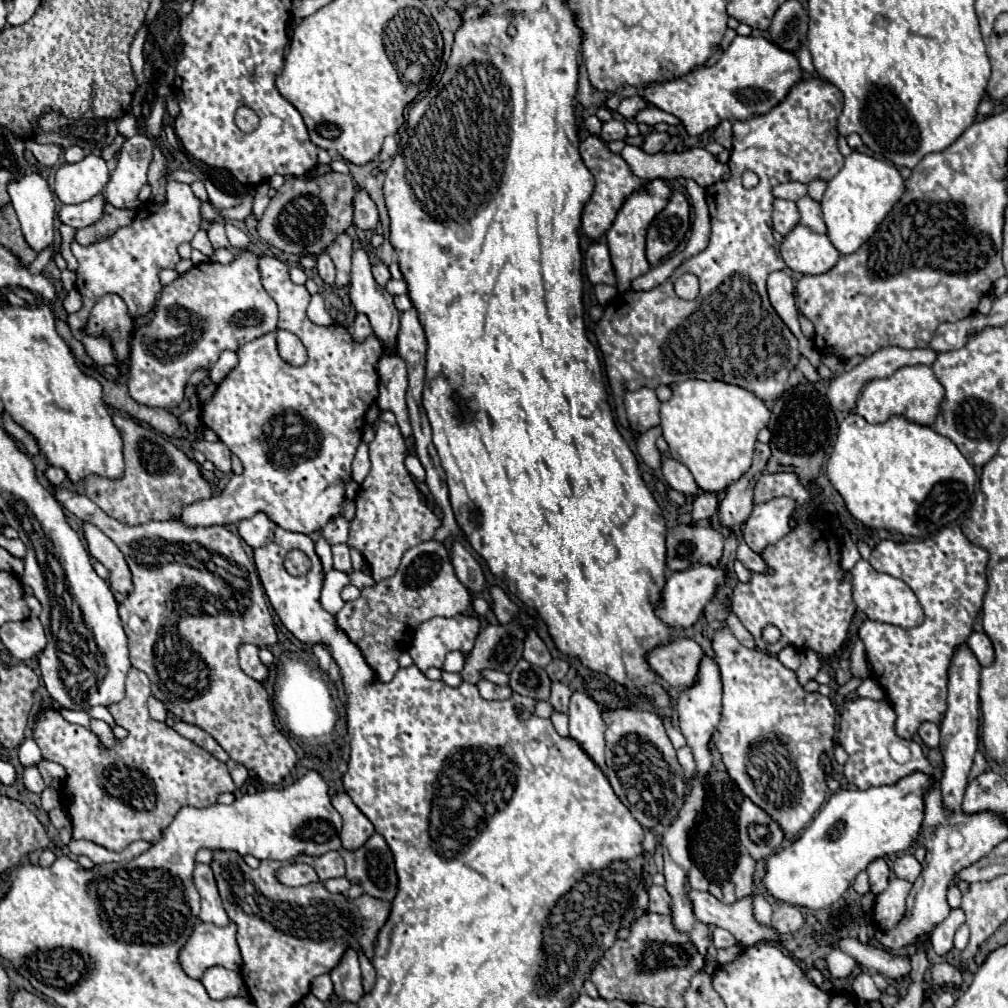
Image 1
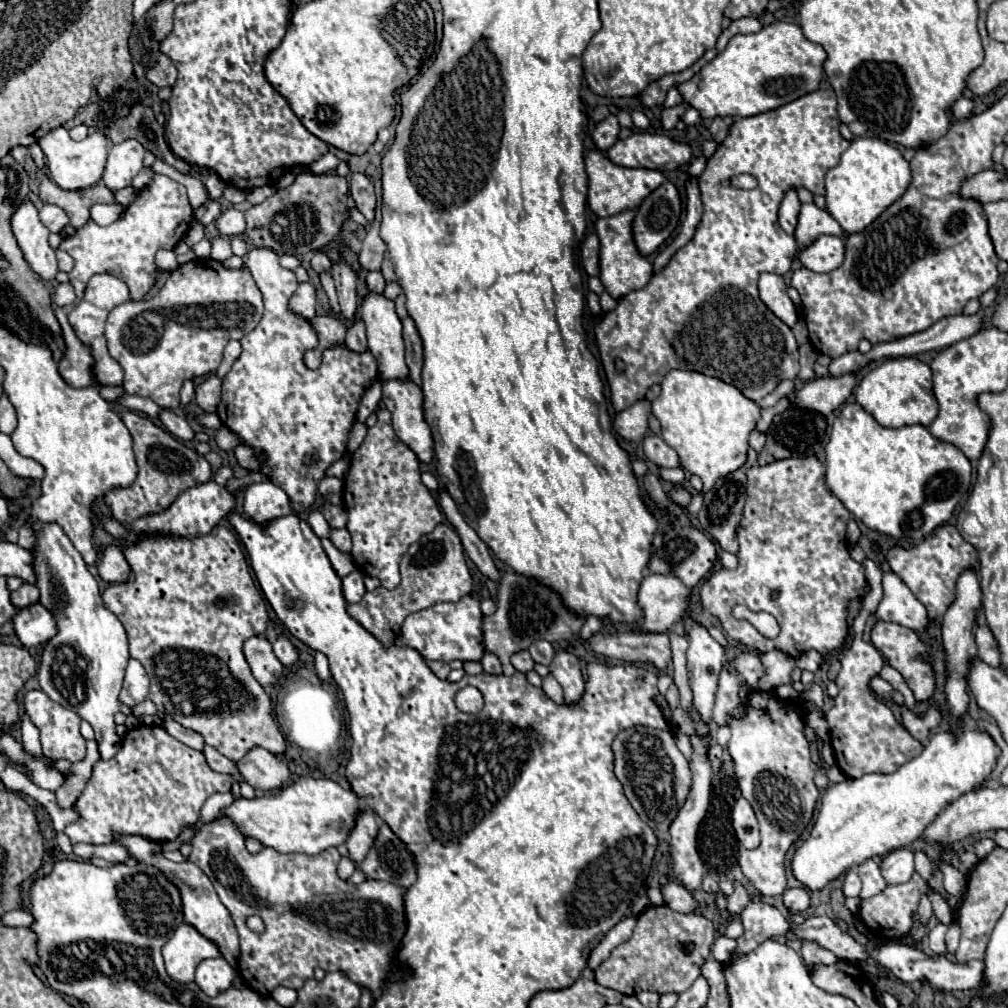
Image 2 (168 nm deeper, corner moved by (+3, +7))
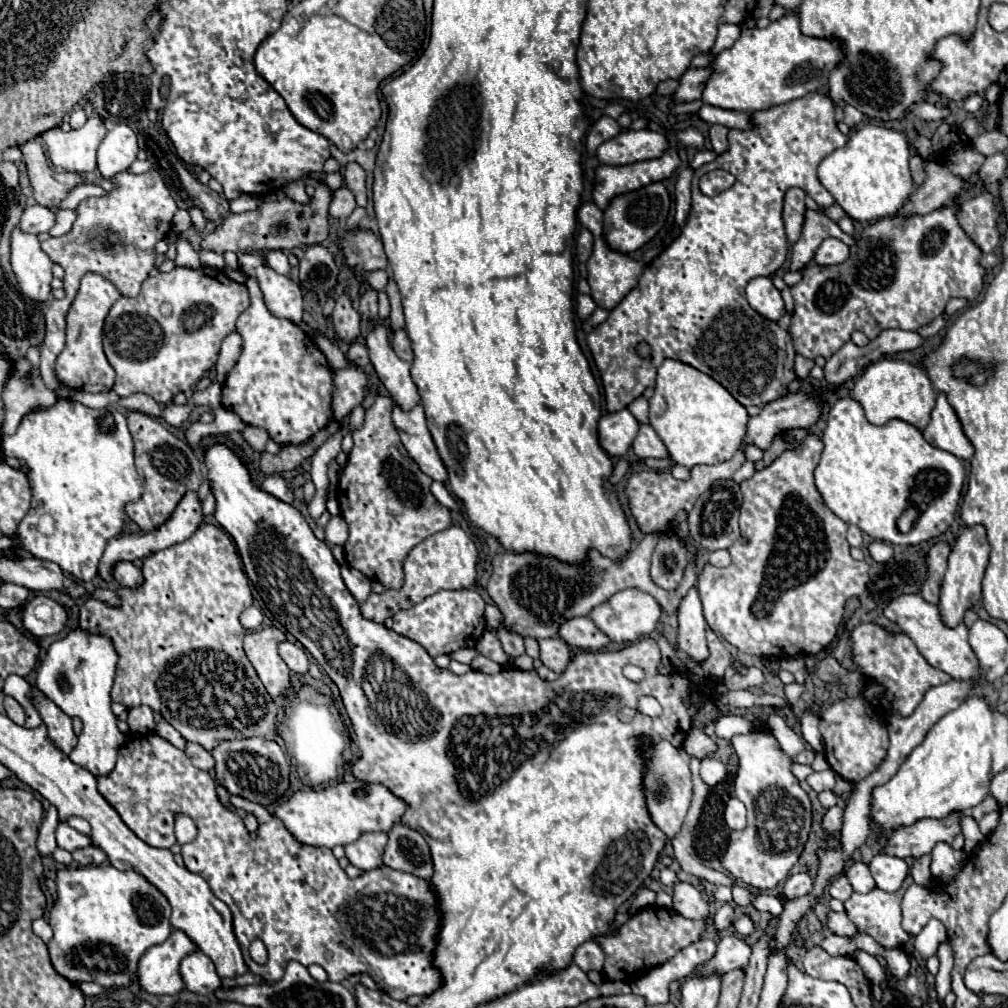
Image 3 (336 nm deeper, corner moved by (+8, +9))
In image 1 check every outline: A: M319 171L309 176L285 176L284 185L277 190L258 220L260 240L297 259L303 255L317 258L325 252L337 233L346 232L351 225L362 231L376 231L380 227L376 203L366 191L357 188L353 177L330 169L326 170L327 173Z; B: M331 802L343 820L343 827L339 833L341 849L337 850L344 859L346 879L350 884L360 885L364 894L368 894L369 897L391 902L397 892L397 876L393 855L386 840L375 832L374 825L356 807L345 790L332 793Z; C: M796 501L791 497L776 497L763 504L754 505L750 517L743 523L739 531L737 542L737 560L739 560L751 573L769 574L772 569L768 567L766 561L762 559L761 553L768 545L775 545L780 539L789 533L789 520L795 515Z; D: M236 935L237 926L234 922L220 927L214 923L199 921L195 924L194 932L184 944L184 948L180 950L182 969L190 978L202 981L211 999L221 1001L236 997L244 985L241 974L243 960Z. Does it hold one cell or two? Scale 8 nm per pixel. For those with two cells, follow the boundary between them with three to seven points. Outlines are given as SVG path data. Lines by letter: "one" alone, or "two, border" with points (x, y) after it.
A: two, border (358, 189), (352, 200), (353, 224)
B: two, border (375, 832), (356, 848), (341, 848)
C: two, border (739, 535), (753, 551), (760, 554)
D: two, border (240, 972), (217, 965), (209, 968), (200, 979)

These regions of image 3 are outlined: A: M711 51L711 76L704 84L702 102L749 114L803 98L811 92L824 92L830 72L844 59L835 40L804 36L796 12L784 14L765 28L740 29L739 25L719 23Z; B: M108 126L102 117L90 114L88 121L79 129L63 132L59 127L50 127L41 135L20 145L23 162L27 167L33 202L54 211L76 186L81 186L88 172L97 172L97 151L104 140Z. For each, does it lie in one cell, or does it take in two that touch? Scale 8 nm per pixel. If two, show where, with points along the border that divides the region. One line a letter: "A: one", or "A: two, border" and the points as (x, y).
A: two, border (741, 29), (730, 47), (722, 49), (713, 56)
B: two, border (41, 135), (46, 158), (55, 169), (79, 173), (84, 177)

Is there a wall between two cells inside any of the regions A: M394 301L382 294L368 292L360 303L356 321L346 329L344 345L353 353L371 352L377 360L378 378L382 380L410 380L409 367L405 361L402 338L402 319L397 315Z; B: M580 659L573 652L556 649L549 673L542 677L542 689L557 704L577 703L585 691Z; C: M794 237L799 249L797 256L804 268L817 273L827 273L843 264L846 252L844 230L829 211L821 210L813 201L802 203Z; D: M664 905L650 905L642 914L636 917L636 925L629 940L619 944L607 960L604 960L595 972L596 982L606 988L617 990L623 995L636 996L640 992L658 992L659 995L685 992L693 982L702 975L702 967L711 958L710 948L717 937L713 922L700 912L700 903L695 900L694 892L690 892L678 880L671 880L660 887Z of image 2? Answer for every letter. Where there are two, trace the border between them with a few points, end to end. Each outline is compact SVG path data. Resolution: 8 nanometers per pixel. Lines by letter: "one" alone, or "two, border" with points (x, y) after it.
A: two, border (357, 318), (364, 324), (368, 350)
B: two, border (549, 673), (562, 688), (564, 702)
C: two, border (843, 239), (836, 235), (819, 235), (809, 245), (799, 250)
D: two, border (664, 905), (668, 905), (680, 913), (698, 912)

